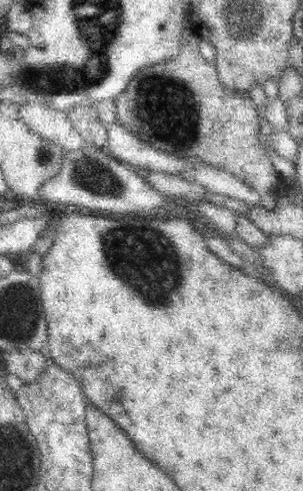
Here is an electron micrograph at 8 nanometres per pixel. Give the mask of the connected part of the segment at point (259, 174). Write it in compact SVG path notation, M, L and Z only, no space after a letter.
M189 27L188 31L182 35L180 51L178 55L175 55L175 58L167 60L163 63L163 65L155 65L155 67L151 67L151 69L145 69L141 75L137 75L137 77L135 77L135 81L133 81L133 113L145 113L144 142L146 145L149 143L151 148L157 149L161 152L167 151L167 153L173 153L173 155L179 157L180 159L188 159L188 161L199 159L200 164L207 164L207 166L211 166L219 170L225 170L233 174L235 178L241 180L241 182L245 182L245 184L249 185L249 187L253 188L253 190L259 194L258 205L260 205L260 207L257 208L258 210L272 212L275 209L276 203L279 199L279 195L277 194L277 185L279 185L279 179L281 176L275 170L271 161L264 155L262 145L258 139L260 136L260 125L257 106L253 103L253 100L251 100L247 93L229 90L229 88L225 88L225 86L219 82L216 65L214 63L210 63L201 56L199 38L196 35L191 34Z

